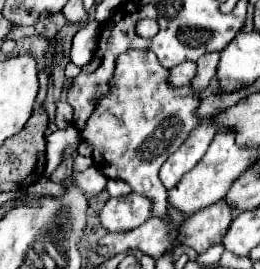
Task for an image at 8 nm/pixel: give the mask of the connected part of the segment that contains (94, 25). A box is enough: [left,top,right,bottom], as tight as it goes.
[69,21,99,67]

